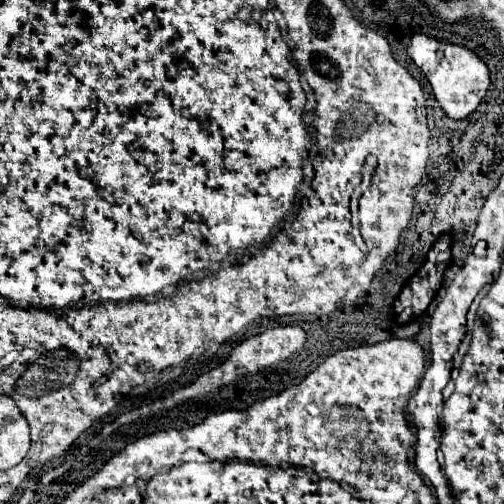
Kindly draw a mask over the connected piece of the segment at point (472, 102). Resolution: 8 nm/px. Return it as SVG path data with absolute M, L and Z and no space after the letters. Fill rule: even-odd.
M418 33L412 37L412 41L408 45L408 57L416 63L416 67L430 81L434 97L440 103L440 107L444 109L446 117L450 117L454 121L466 119L480 105L480 101L484 99L484 95L488 91L488 85L490 85L488 67L474 51L470 51L466 47L442 43L442 41L436 41L432 37Z

